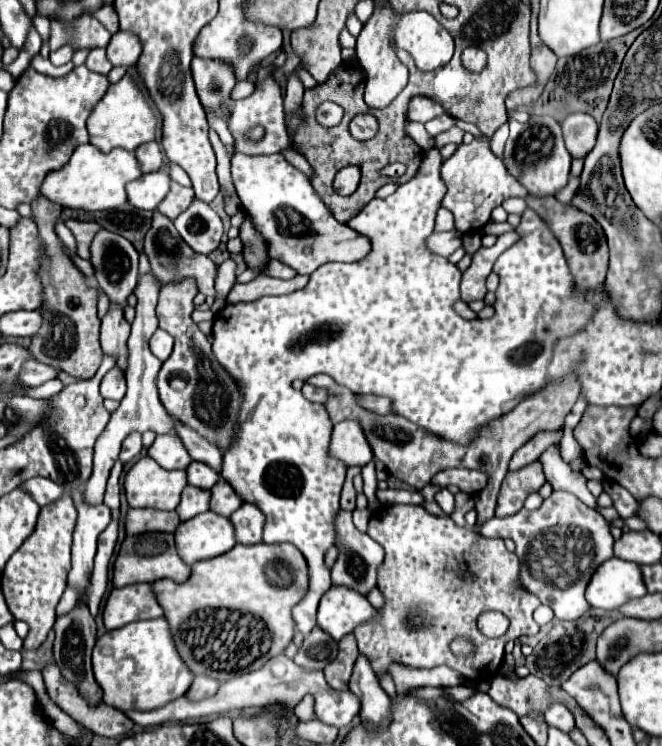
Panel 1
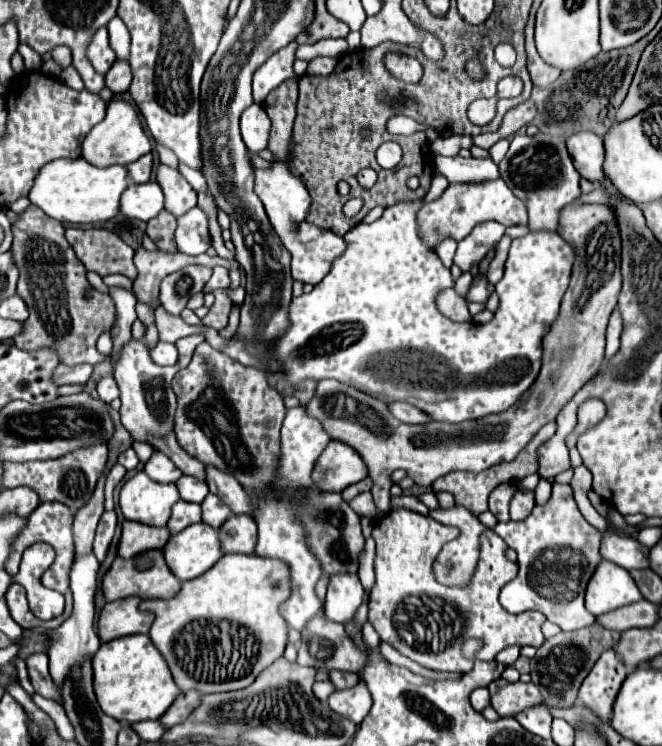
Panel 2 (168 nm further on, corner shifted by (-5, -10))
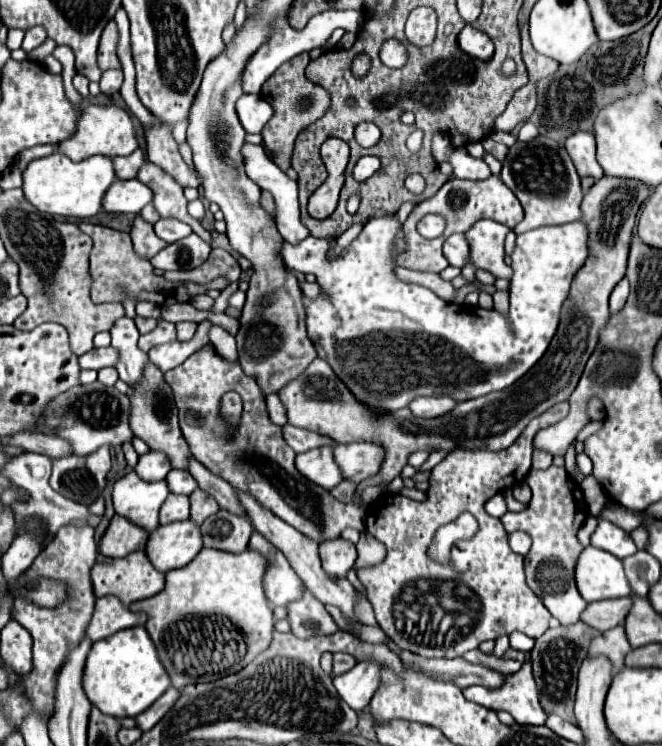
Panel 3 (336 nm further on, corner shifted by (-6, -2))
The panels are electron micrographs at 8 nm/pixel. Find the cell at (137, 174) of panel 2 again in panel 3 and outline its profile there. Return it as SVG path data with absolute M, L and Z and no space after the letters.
M137 149L127 157L115 157L113 163L115 163L115 171L117 171L119 179L133 179L133 177L137 177L137 171L145 163L145 153L141 149Z

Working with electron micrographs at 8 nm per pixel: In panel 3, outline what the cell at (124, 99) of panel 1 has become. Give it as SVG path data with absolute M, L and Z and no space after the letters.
M87 105L85 115L81 115L77 123L77 133L73 139L67 139L65 143L59 145L59 151L69 155L73 161L83 161L93 155L107 155L107 157L117 157L117 155L129 155L139 147L135 127L131 121L129 111L117 107L117 105Z

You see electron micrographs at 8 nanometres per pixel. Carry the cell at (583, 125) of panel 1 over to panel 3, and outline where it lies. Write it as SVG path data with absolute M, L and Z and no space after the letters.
M577 131L569 135L569 139L565 141L565 149L569 151L569 157L573 159L581 177L589 175L593 179L601 179L605 175L595 159L595 135L591 131Z

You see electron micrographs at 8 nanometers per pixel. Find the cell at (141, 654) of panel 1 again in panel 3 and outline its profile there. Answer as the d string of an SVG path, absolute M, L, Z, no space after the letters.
M129 627L95 641L85 663L85 693L105 715L137 717L147 711L171 685L171 679L157 657L157 649L145 627Z

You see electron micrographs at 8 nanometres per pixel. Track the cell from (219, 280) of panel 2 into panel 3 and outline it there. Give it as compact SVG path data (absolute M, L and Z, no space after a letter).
M147 161L137 173L137 179L153 189L153 195L155 195L153 205L161 217L173 217L184 221L204 241L211 242L211 232L204 229L201 223L188 213L188 201L183 195L183 189L173 179L169 179L165 171L161 171L159 167L153 167L153 163Z

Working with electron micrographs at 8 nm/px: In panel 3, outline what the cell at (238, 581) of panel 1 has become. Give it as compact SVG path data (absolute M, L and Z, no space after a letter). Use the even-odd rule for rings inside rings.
M203 549L193 563L165 575L165 589L161 593L135 601L129 607L131 611L145 611L149 615L145 629L175 687L211 683L217 677L237 673L271 645L275 617L263 589L265 571L267 559L253 549L245 549L243 553ZM223 633L229 633L229 639L233 635L241 637L237 645L243 641L245 651L239 661L227 659L225 647L229 643Z

